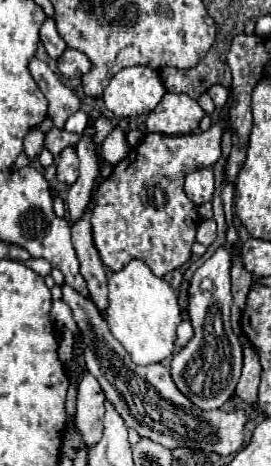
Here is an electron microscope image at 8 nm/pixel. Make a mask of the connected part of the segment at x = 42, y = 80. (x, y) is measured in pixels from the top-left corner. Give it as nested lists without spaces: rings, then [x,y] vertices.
[[[37,57],[31,59],[29,71],[49,101],[49,119],[53,121],[55,127],[63,129],[67,117],[81,109],[81,99],[75,95],[75,91],[61,83],[59,75],[55,75],[47,63],[39,61]]]

